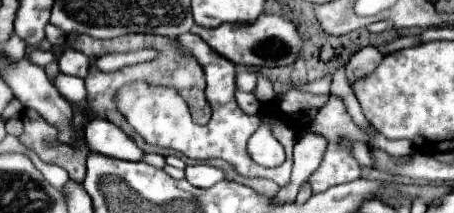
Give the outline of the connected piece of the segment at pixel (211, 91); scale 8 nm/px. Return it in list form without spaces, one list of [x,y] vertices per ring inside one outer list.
[[[186,33],[180,37],[180,41],[186,45],[186,49],[192,51],[192,55],[198,59],[198,63],[202,65],[204,73],[206,73],[206,99],[212,105],[212,119],[206,125],[198,125],[190,119],[190,111],[188,105],[184,103],[184,99],[172,91],[170,87],[154,87],[148,83],[128,83],[124,85],[118,95],[116,95],[116,103],[118,109],[122,111],[122,115],[126,117],[126,121],[144,137],[144,140],[152,145],[163,148],[171,148],[175,151],[184,153],[190,159],[214,159],[220,157],[224,161],[228,161],[230,165],[234,165],[234,169],[244,175],[244,177],[264,177],[264,179],[272,179],[274,183],[278,183],[280,187],[284,187],[290,181],[292,171],[293,149],[296,143],[296,129],[284,123],[278,123],[272,127],[274,137],[282,143],[282,147],[286,149],[286,163],[282,163],[276,169],[266,169],[266,167],[258,167],[248,151],[246,151],[246,143],[250,139],[250,135],[260,127],[262,117],[260,115],[246,115],[234,97],[236,91],[236,77],[234,63],[230,63],[226,57],[218,55],[204,39],[200,39],[198,35]]]

